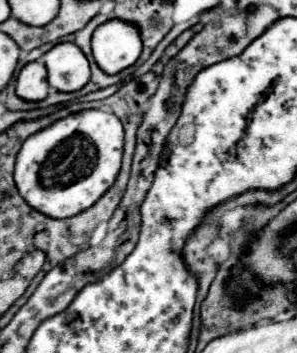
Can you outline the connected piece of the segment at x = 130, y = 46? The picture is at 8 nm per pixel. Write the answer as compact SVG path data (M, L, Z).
M107 21L93 33L93 59L101 71L115 75L131 67L139 55L143 43L139 41L139 29L123 25L123 21Z

